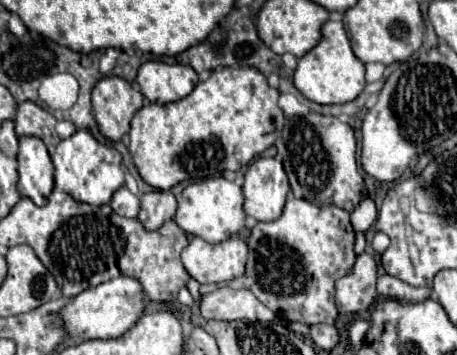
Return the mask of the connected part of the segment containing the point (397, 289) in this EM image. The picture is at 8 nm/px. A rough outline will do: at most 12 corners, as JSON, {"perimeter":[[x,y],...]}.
{"perimeter":[[378,277],[384,299],[414,303],[428,299],[430,287],[416,287],[392,277]]}

